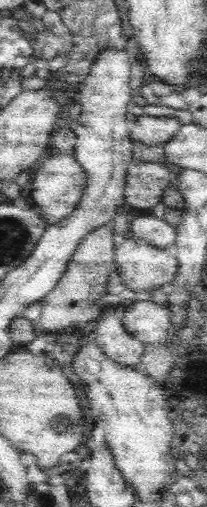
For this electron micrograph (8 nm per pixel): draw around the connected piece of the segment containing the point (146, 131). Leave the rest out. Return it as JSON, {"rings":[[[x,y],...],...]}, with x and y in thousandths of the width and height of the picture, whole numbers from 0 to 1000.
{"rings":[[[696,225],[633,243],[628,268],[643,284],[763,288],[807,282],[874,249],[850,231],[734,231]]]}

